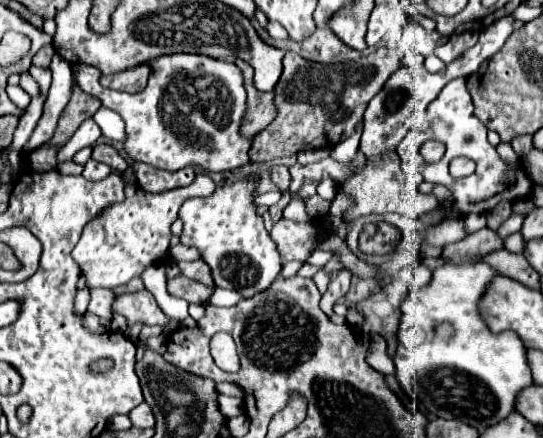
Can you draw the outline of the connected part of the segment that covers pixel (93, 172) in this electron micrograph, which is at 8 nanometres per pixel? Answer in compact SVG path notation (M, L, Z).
M90 159L86 165L84 165L84 171L82 171L82 177L84 179L92 179L92 181L100 181L104 177L108 177L112 173L112 169L104 163L96 163L94 159Z

